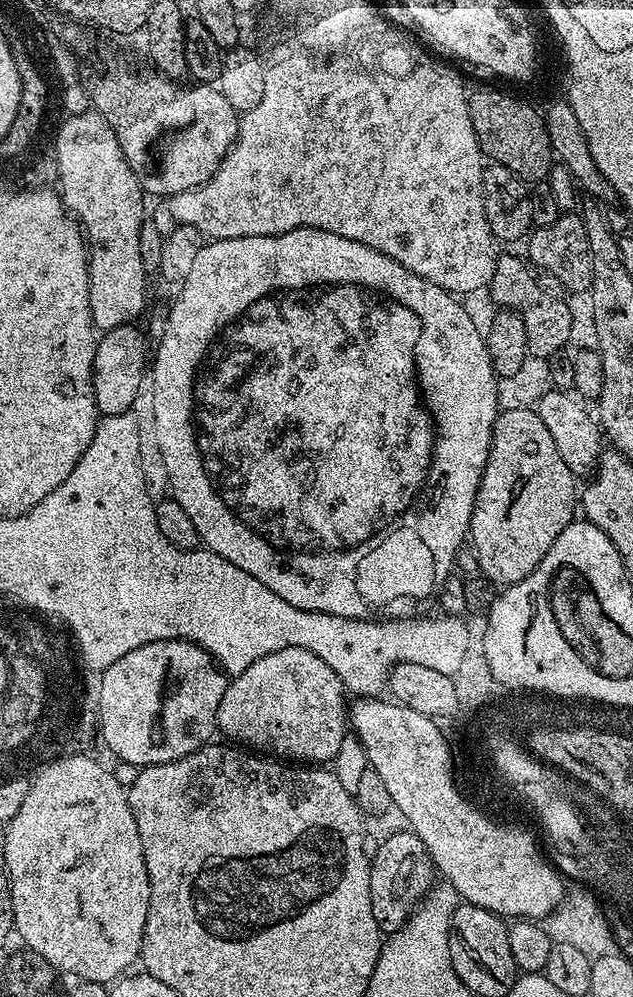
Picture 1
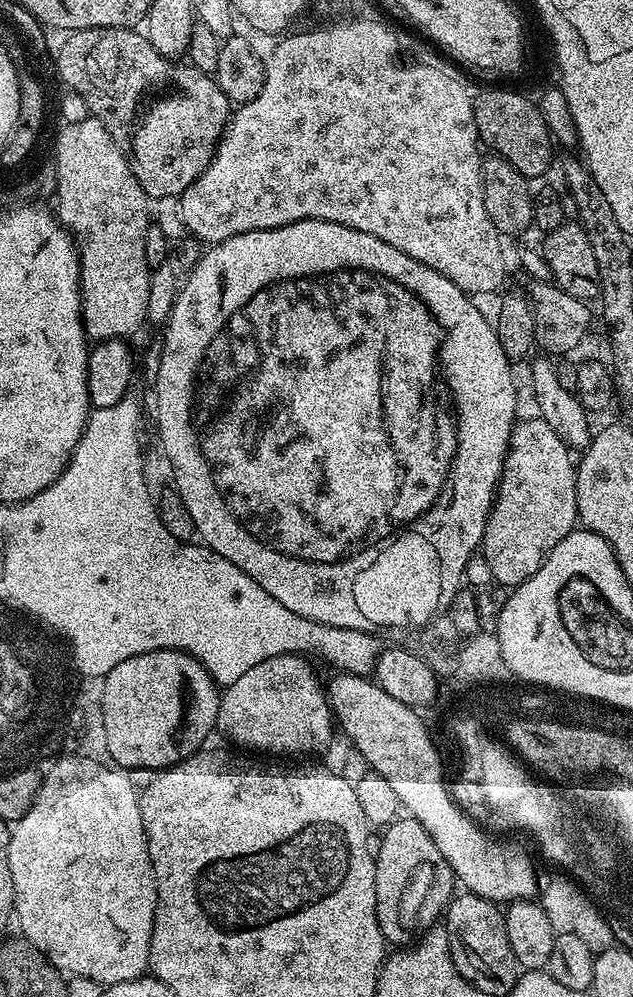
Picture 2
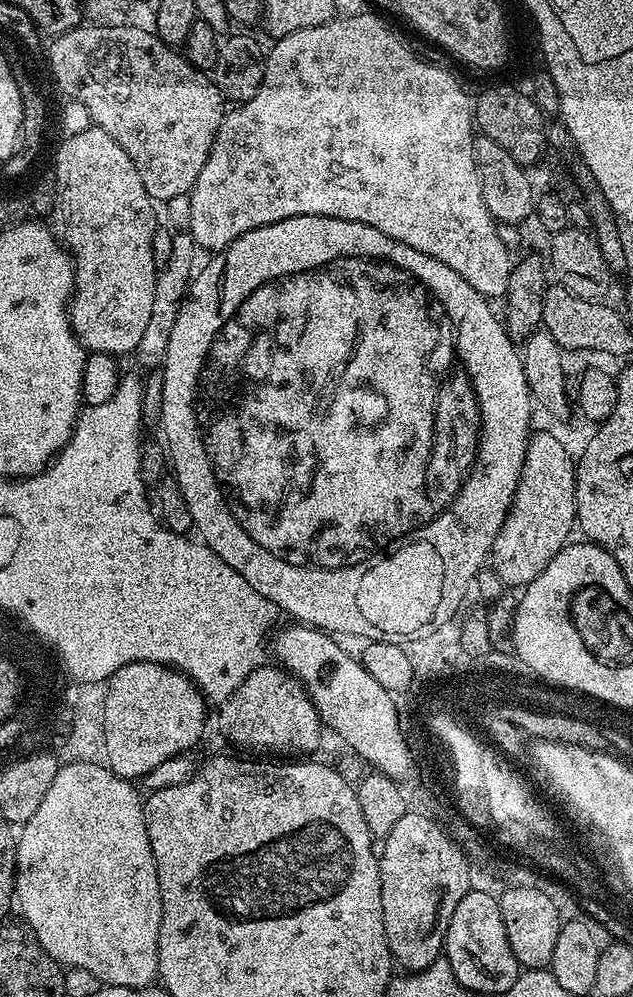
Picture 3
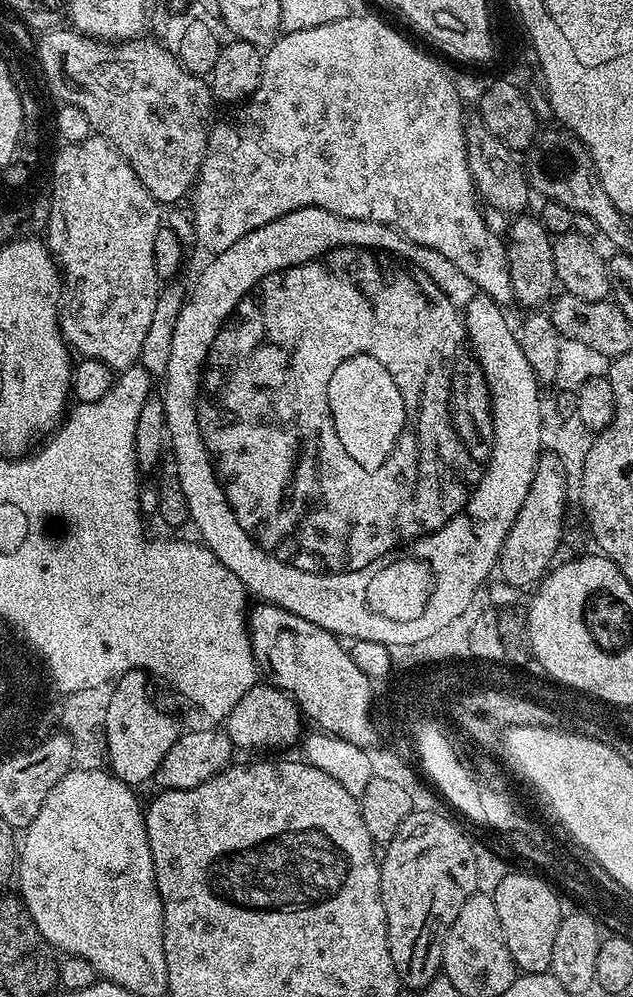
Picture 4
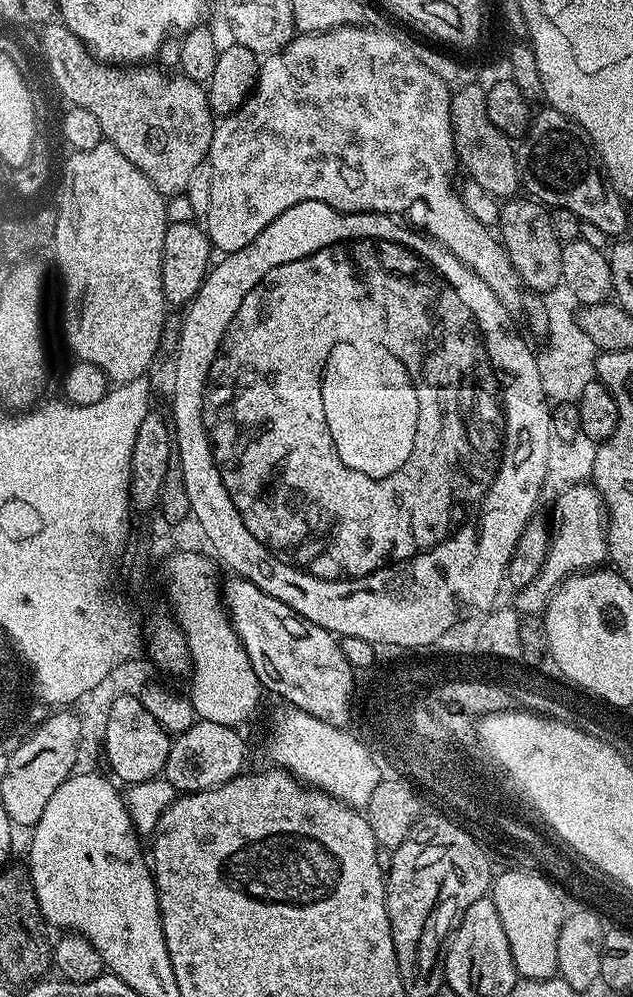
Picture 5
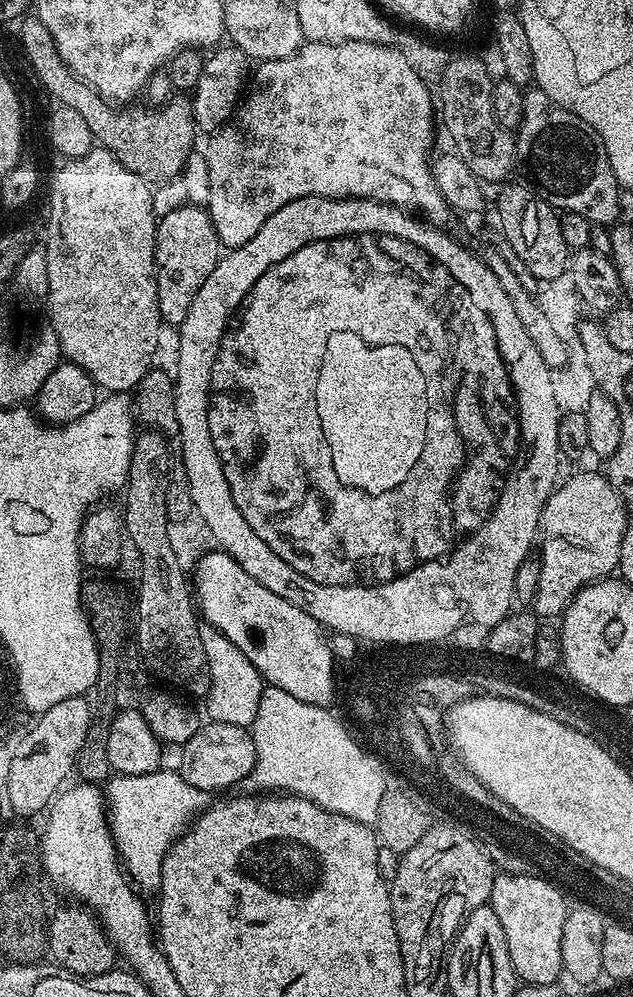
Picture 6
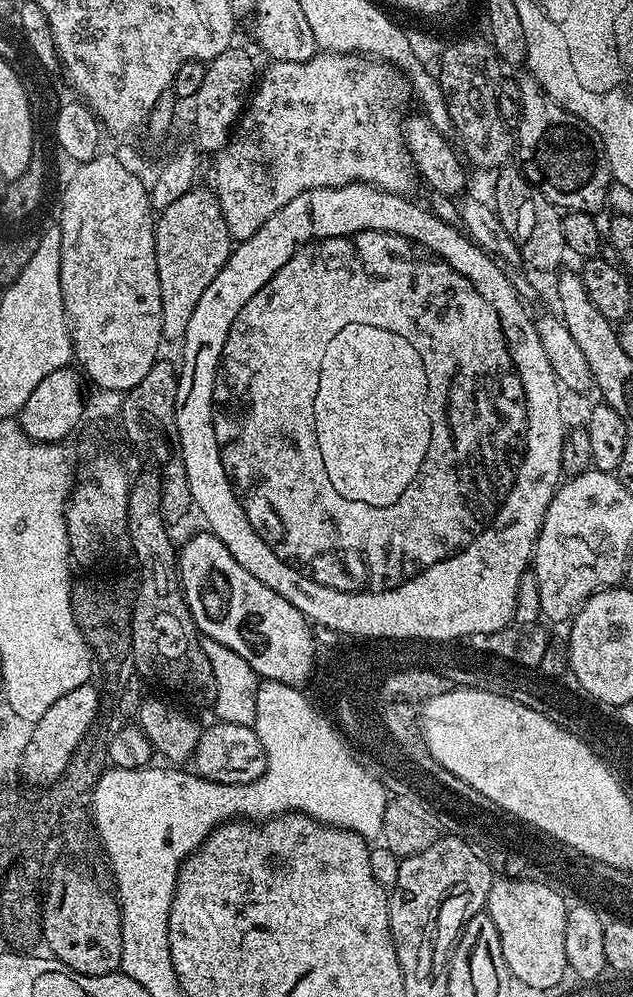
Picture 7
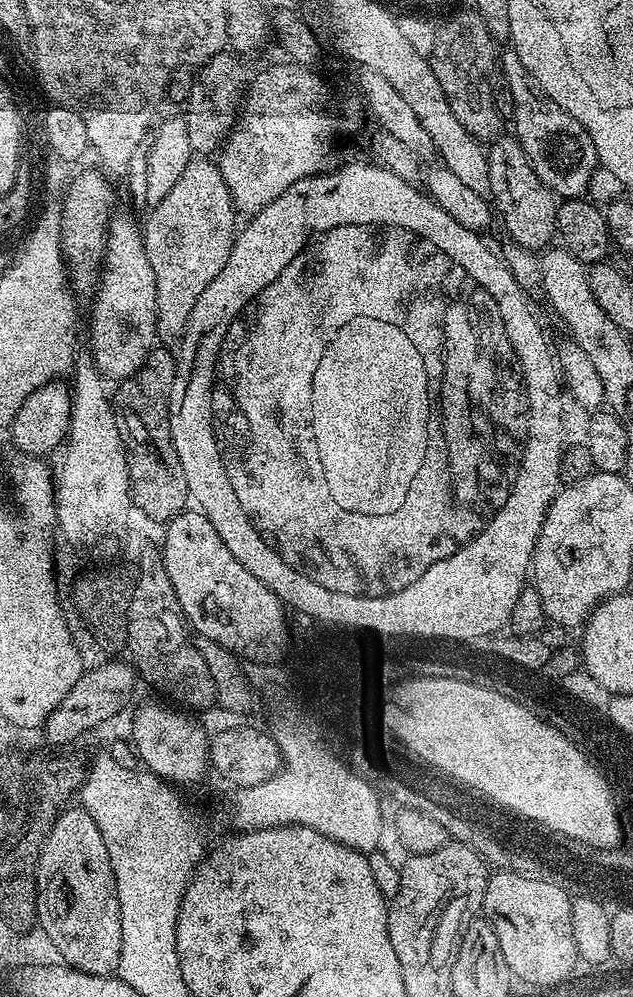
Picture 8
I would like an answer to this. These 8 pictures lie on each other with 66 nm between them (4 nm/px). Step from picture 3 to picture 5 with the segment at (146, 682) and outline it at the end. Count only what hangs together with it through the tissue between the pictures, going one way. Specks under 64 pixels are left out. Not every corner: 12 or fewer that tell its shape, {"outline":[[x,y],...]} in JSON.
{"outline":[[138,697],[103,721],[121,785],[163,773],[173,737]]}

